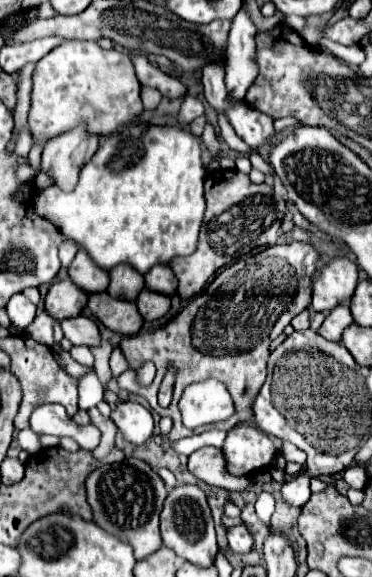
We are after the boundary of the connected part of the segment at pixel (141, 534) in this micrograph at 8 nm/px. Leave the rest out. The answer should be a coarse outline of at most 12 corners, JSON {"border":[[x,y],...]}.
{"border":[[127,458],[87,476],[93,520],[137,560],[163,546],[167,498],[147,462]]}

